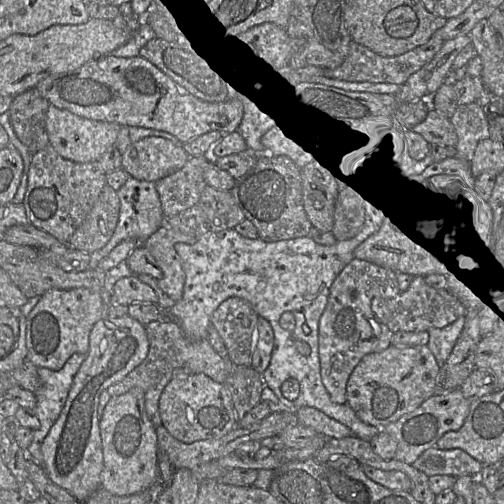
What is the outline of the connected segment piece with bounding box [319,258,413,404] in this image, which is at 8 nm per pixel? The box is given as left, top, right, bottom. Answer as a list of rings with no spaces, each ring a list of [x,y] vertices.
[[[354,258],[337,276],[331,286],[328,304],[319,325],[319,358],[322,382],[337,404],[347,404],[347,383],[355,367],[361,359],[370,353],[380,352],[392,345],[394,332],[382,323],[372,310],[375,297],[393,298],[406,291],[413,280],[411,274],[394,271],[378,263]]]

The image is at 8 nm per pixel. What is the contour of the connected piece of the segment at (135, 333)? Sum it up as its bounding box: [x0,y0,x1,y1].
[41,315,148,503]

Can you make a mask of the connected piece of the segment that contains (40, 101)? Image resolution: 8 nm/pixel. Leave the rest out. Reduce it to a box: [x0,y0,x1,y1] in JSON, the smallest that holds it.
[9,88,50,153]

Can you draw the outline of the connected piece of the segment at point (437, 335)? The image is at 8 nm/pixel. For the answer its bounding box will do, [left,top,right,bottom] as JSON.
[427,315,467,366]

